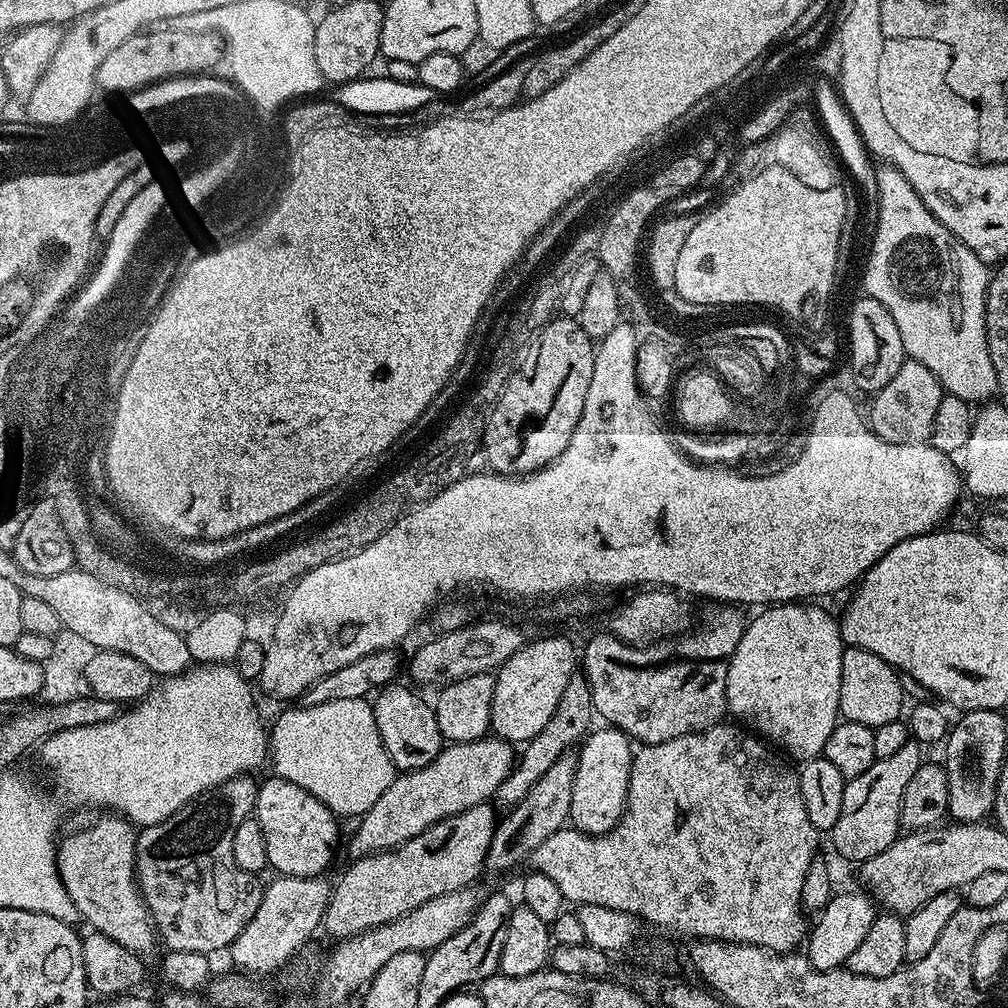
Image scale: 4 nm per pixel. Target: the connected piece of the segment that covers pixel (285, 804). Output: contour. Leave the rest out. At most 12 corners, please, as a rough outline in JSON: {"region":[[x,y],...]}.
{"region":[[273,775],[254,818],[268,868],[320,878],[336,860],[336,813]]}

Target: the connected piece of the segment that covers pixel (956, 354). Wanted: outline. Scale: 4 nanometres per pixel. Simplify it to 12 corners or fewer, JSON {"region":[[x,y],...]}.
{"region":[[892,164],[864,289],[950,396],[997,395],[989,265]]}

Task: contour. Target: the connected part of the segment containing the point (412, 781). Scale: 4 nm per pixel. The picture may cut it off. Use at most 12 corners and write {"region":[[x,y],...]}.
{"region":[[485,738],[400,772],[357,823],[356,858],[489,803],[514,748]]}

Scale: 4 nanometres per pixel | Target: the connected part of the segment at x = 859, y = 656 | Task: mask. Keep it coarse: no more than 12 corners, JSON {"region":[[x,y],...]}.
{"region":[[845,647],[841,717],[873,730],[901,719],[901,673]]}

